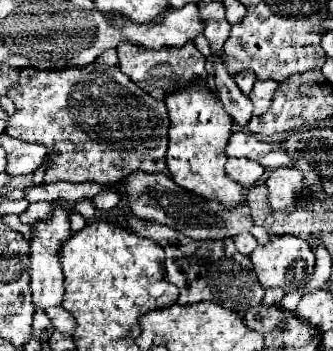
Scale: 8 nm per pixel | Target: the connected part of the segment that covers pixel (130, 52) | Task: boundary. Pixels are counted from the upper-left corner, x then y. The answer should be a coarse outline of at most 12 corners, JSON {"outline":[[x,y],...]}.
{"outline":[[122,42],[120,70],[150,96],[206,80],[206,58]]}

